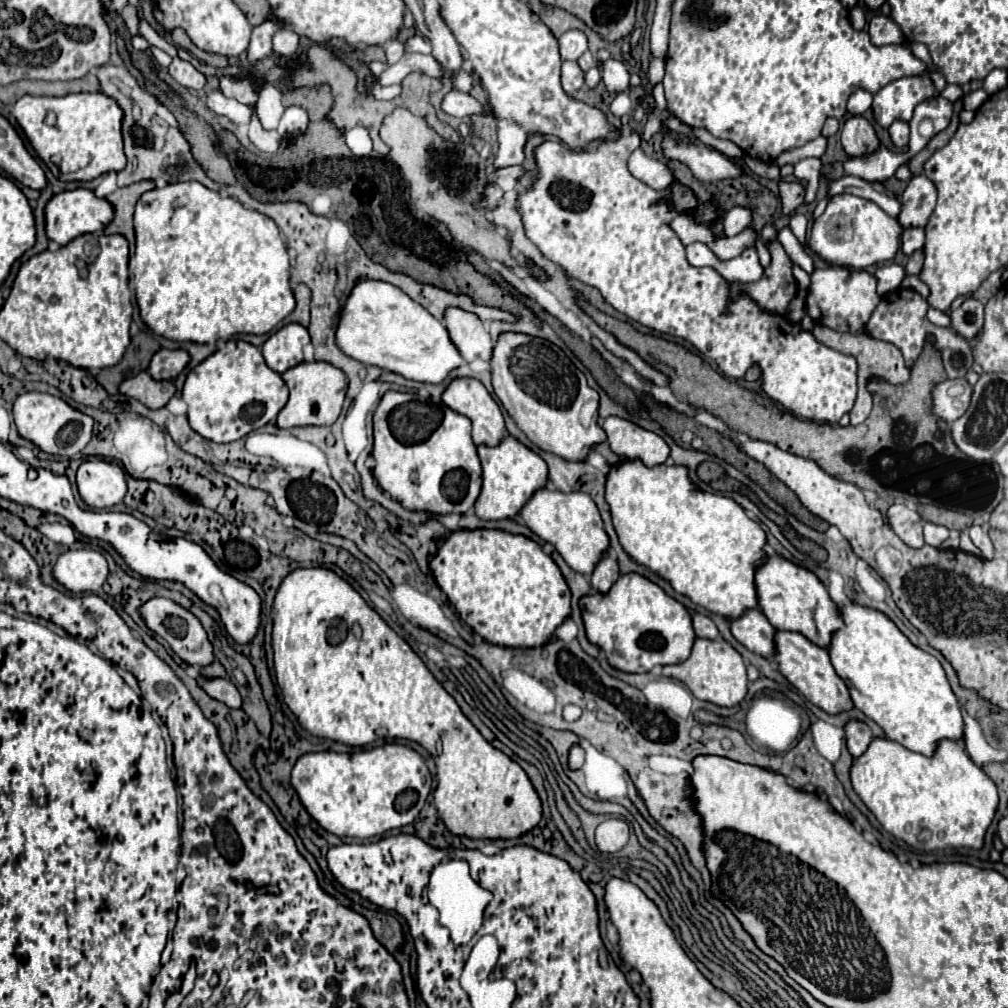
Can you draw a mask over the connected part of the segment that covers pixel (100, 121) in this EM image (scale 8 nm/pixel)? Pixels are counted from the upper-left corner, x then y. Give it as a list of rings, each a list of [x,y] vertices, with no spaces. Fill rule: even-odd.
[[[75,93],[67,97],[23,95],[11,115],[17,119],[39,159],[59,181],[91,181],[125,167],[121,119],[123,111],[105,93]]]

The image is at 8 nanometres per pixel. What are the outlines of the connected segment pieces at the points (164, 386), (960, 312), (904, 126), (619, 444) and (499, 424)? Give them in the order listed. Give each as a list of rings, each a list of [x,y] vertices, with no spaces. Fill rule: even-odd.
[[[141,371],[139,375],[123,381],[119,387],[119,393],[141,401],[149,409],[161,409],[175,395],[175,383],[173,381],[157,383],[147,371]]]
[[[967,297],[961,307],[951,313],[951,327],[957,335],[965,337],[969,343],[975,341],[983,327],[983,303]]]
[[[893,123],[893,127],[889,127],[889,135],[893,139],[893,143],[903,149],[907,143],[909,143],[909,123]]]
[[[607,417],[603,421],[603,431],[607,433],[607,443],[613,453],[621,459],[639,459],[647,467],[655,467],[669,457],[669,447],[657,433],[645,431],[621,417]]]
[[[455,379],[443,393],[443,401],[449,409],[465,415],[473,423],[475,445],[495,447],[507,437],[507,427],[499,405],[487,393],[477,379]]]

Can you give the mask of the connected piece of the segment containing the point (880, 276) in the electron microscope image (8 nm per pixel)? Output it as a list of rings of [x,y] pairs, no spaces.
[[[893,265],[893,267],[877,267],[873,271],[873,277],[877,279],[877,295],[885,297],[889,291],[895,291],[901,281],[905,279],[905,267]]]

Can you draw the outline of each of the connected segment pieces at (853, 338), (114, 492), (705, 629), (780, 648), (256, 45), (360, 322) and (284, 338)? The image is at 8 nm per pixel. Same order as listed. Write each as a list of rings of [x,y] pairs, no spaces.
[[[819,323],[815,325],[813,335],[823,345],[827,345],[827,347],[839,351],[839,353],[845,353],[845,355],[851,355],[851,357],[857,359],[857,385],[859,385],[859,391],[857,391],[857,401],[855,401],[855,405],[851,409],[851,423],[853,425],[863,423],[872,410],[872,395],[866,389],[867,377],[879,377],[879,379],[883,379],[887,383],[893,383],[893,385],[901,385],[901,383],[909,381],[909,369],[903,363],[903,355],[891,343],[873,339],[867,333],[837,333],[837,331],[829,329],[829,327],[821,327]]]
[[[89,459],[83,461],[77,469],[77,489],[89,507],[113,507],[121,503],[127,493],[125,473],[117,463]]]
[[[699,613],[693,615],[693,627],[695,627],[697,637],[705,637],[705,639],[717,639],[719,637],[715,623],[707,615],[699,615]]]
[[[777,631],[775,635],[777,643],[777,655],[775,661],[779,663],[779,671],[783,677],[795,685],[813,705],[823,709],[829,715],[839,715],[843,711],[853,709],[853,701],[849,695],[847,683],[835,673],[827,649],[821,649],[813,645],[809,639],[805,639],[801,633],[791,633],[791,631]]]
[[[265,21],[263,25],[254,27],[247,48],[247,60],[253,63],[253,61],[261,61],[271,55],[273,53],[271,39],[275,31],[281,27],[283,25],[275,25],[275,21]]]
[[[361,279],[355,285],[341,309],[337,345],[345,355],[361,363],[399,373],[411,381],[433,385],[443,383],[453,369],[465,363],[439,319],[391,283],[369,279]]]
[[[289,323],[273,333],[261,347],[267,365],[275,373],[285,373],[287,369],[303,363],[303,347],[311,341],[307,329],[299,323]]]

